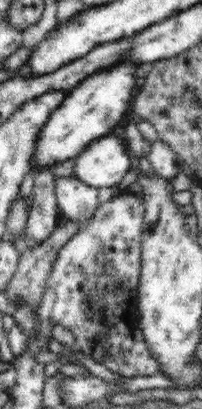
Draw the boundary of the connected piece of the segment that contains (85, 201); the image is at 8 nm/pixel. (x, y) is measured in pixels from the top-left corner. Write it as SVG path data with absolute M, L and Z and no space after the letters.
M76 176L59 177L55 181L60 215L78 224L88 222L94 215L99 198L97 189L81 182Z

